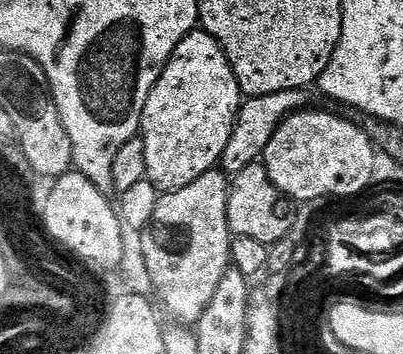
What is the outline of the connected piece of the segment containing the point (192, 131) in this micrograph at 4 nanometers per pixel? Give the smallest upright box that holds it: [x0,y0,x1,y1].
[140,27,243,191]

